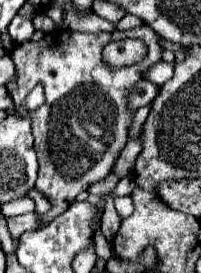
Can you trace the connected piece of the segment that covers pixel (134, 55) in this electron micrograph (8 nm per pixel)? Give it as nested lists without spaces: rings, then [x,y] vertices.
[[[125,39],[111,42],[103,50],[103,58],[111,62],[111,67],[119,69],[140,62],[147,54],[147,47],[140,39]]]

